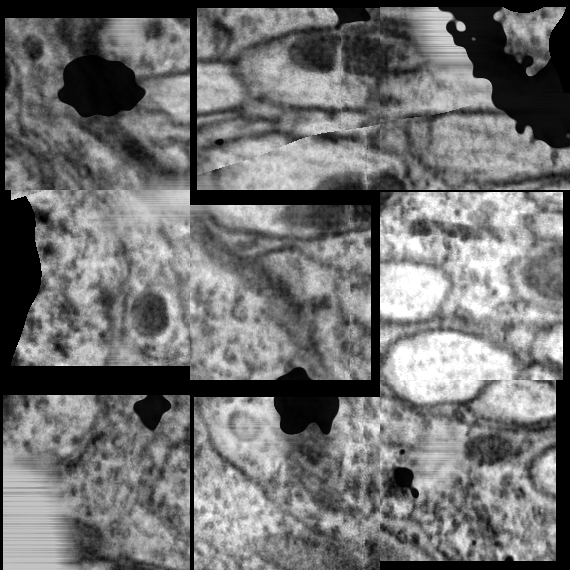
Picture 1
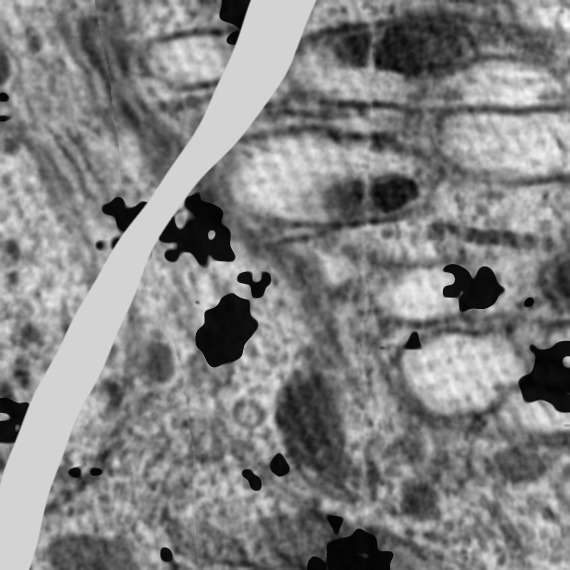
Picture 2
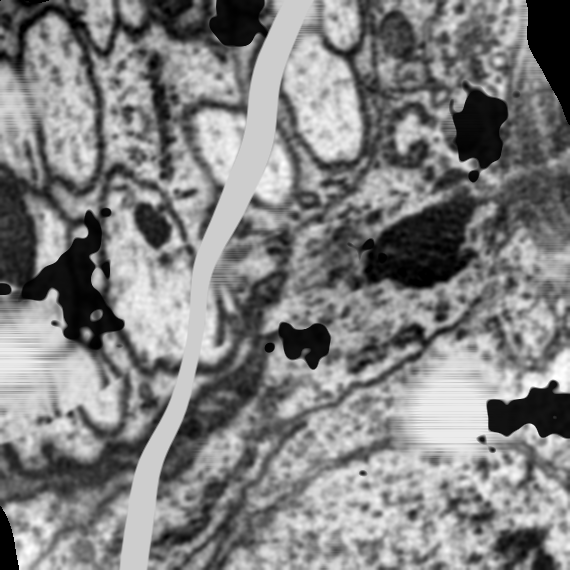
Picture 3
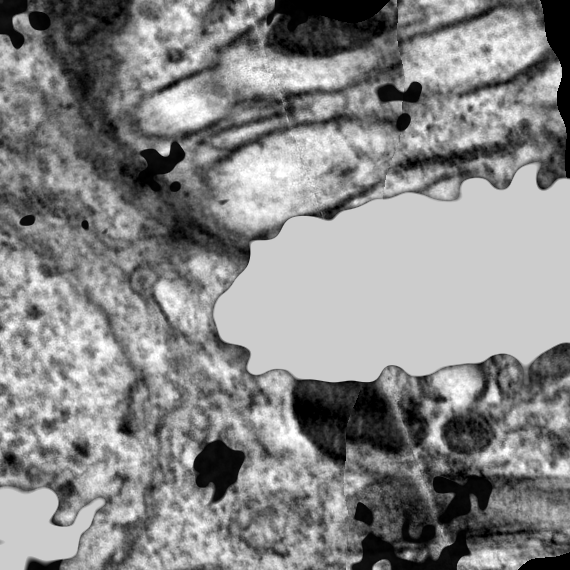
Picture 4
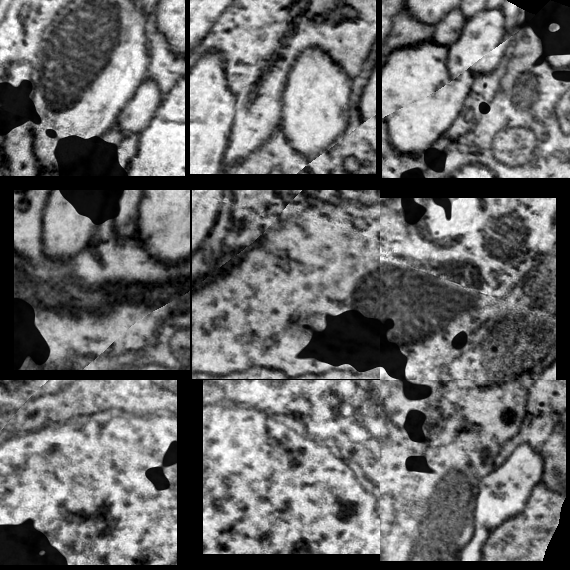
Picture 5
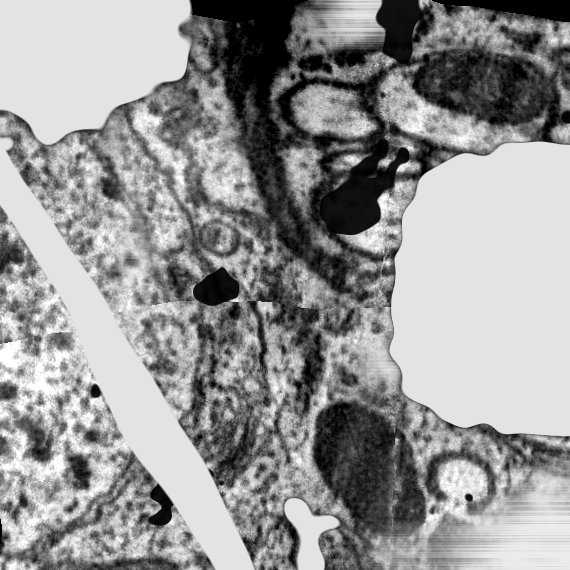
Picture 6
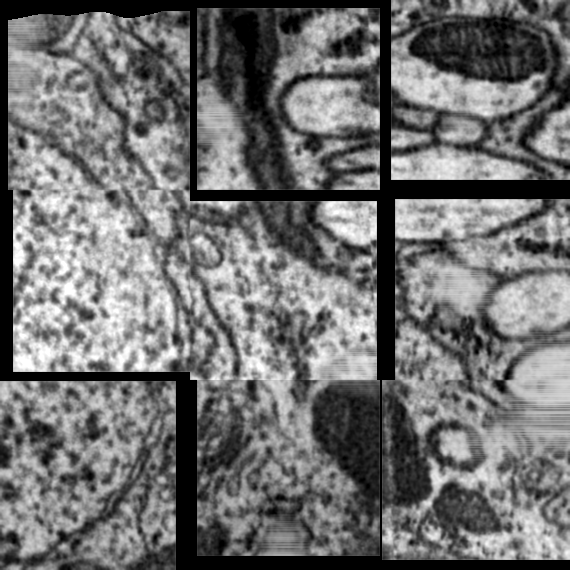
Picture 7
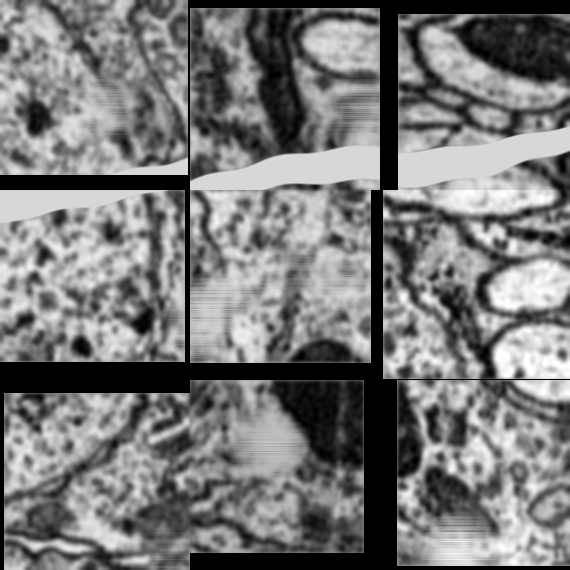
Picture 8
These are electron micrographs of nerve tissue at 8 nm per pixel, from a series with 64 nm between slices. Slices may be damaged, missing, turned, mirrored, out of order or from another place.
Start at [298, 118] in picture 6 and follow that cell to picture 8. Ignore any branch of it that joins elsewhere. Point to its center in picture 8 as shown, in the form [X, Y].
[344, 47]

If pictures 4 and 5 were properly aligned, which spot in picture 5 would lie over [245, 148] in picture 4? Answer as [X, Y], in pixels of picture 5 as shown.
[138, 209]

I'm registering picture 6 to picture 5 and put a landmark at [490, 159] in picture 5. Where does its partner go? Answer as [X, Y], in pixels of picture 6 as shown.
[500, 494]

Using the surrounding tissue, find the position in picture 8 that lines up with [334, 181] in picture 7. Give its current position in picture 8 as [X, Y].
[330, 120]

